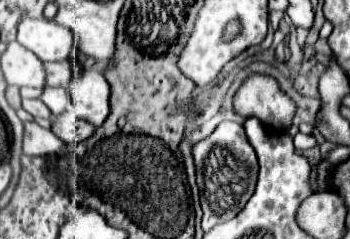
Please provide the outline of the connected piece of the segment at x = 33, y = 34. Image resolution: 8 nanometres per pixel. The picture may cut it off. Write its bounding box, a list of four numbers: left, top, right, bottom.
[17,20,57,62]

